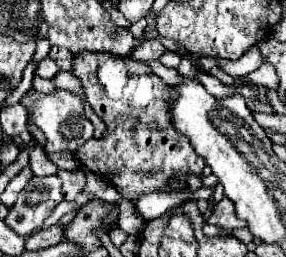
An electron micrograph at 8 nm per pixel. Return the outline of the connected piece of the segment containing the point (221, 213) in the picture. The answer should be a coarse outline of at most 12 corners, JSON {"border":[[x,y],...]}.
{"border":[[229,198],[215,204],[209,224],[235,230],[245,228],[245,220],[239,220]]}

